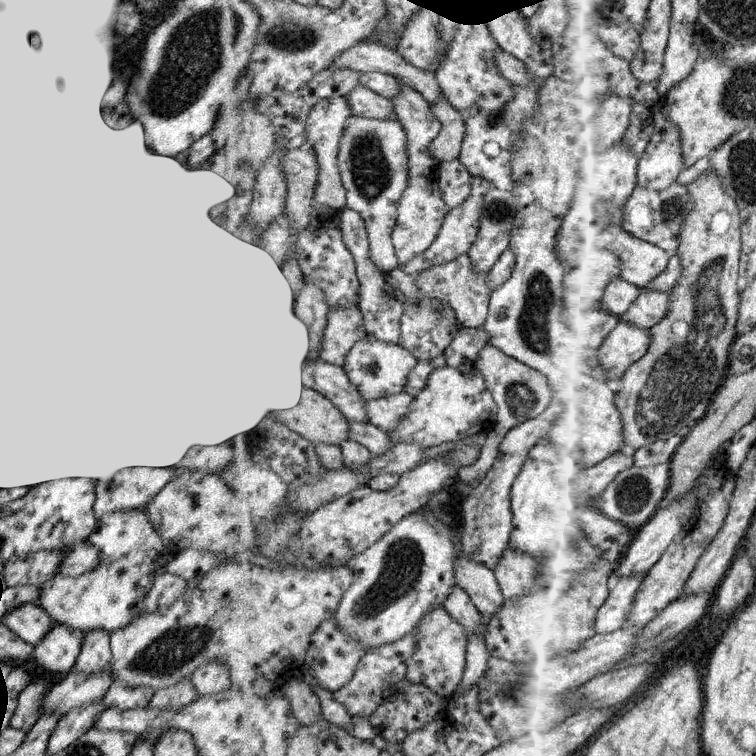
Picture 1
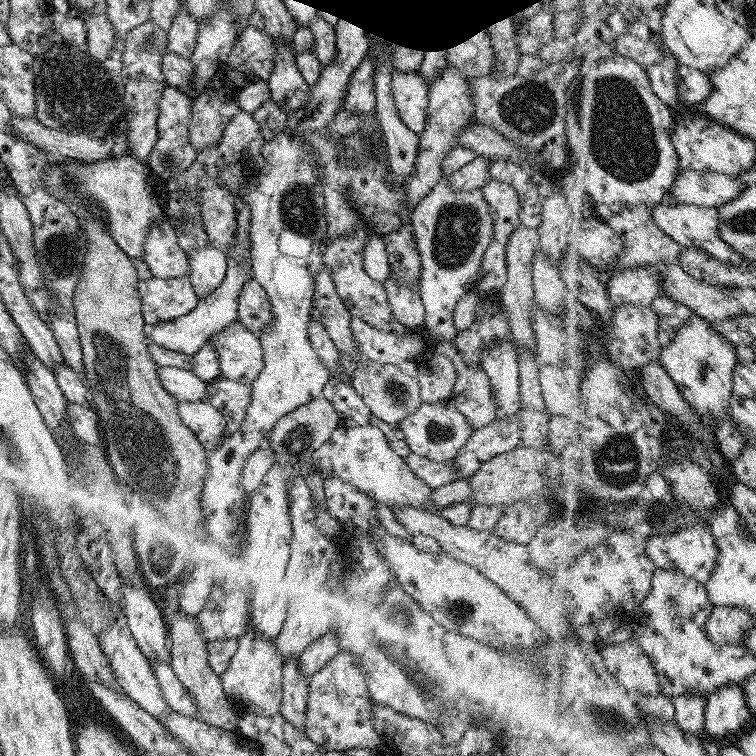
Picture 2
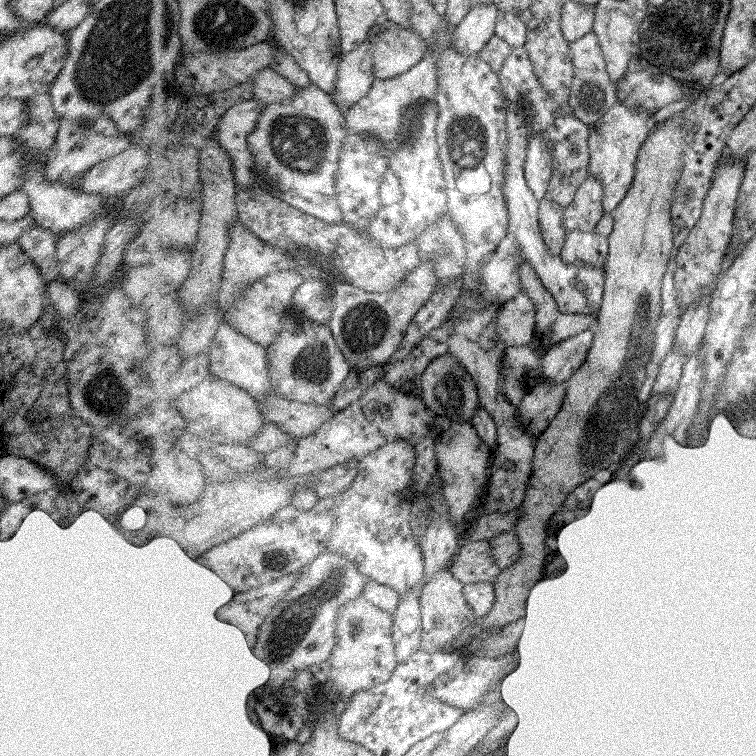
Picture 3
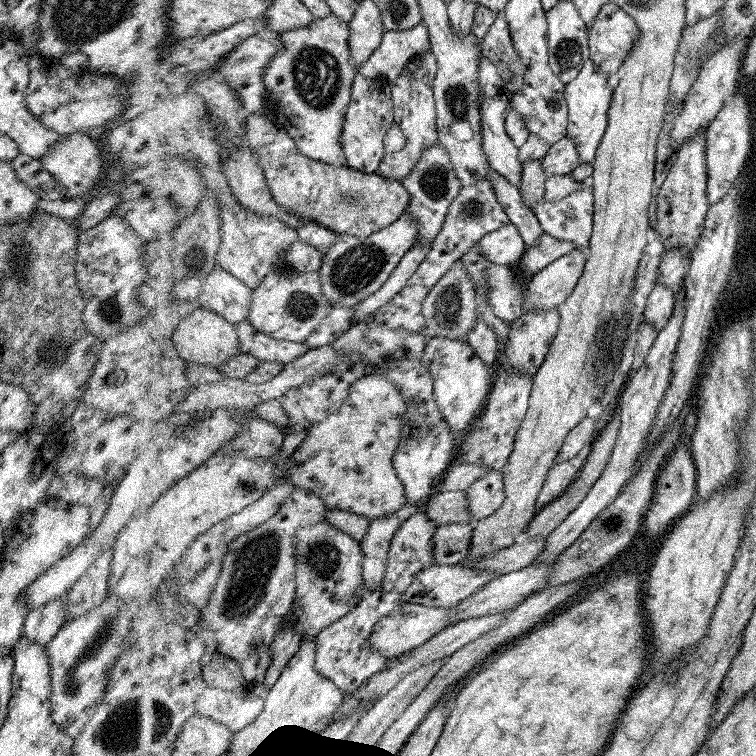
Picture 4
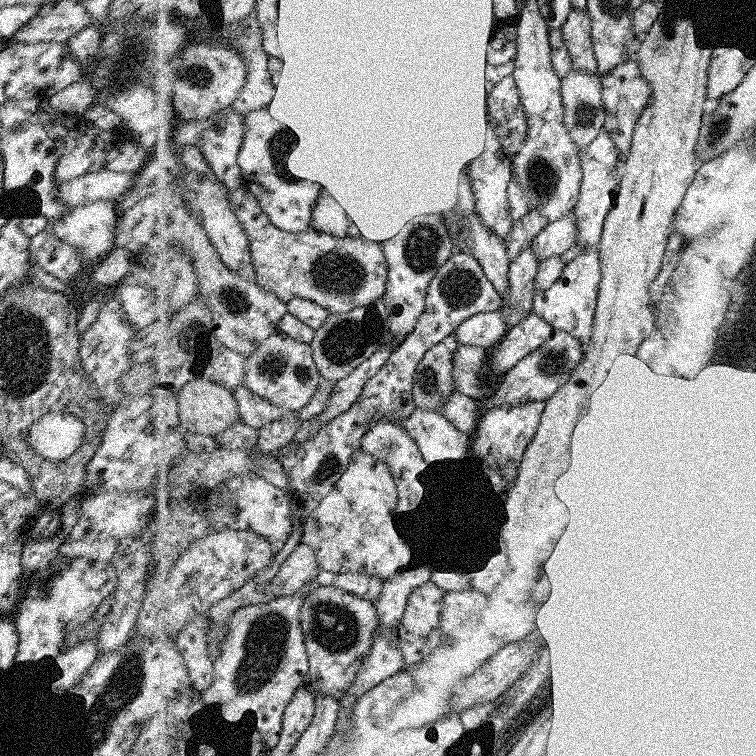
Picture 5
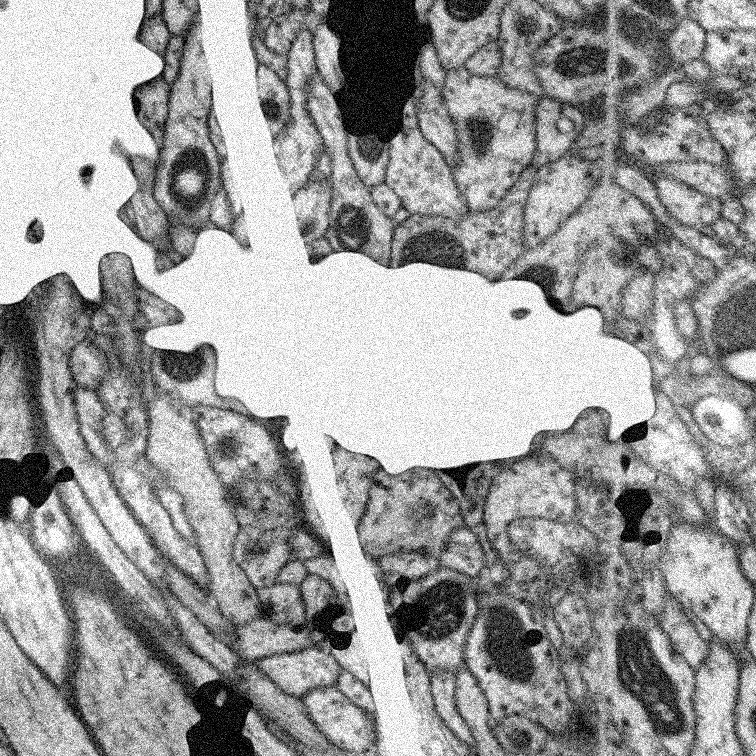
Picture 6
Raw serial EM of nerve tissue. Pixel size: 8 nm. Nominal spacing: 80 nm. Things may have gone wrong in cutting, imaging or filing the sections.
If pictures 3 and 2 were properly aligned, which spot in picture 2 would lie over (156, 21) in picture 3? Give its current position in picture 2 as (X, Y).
(588, 104)

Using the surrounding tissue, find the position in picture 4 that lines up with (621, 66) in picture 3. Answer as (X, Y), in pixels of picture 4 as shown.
(596, 17)

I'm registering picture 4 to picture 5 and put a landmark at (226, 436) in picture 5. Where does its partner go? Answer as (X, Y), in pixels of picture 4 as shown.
(217, 364)

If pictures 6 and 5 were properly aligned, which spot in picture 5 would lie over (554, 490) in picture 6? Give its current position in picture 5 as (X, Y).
(223, 505)

